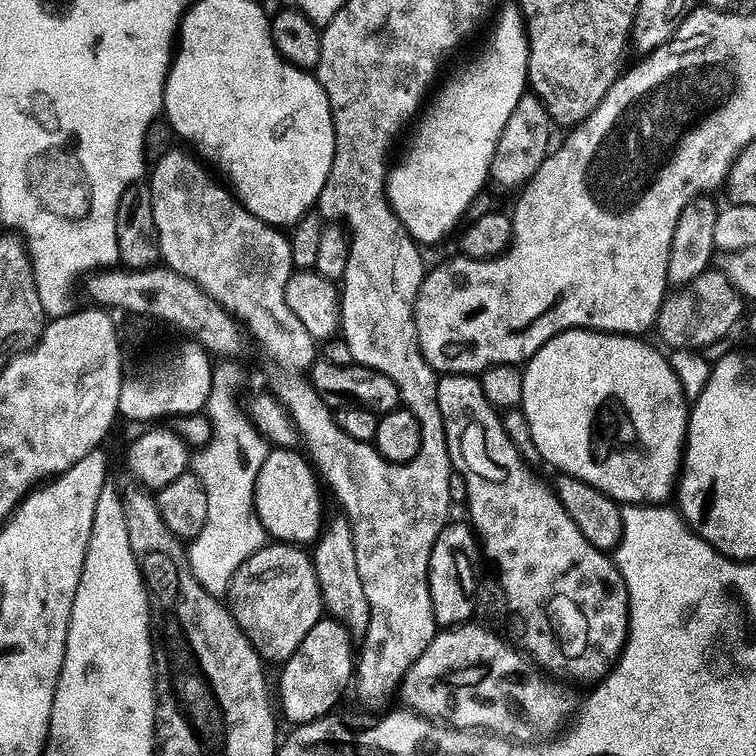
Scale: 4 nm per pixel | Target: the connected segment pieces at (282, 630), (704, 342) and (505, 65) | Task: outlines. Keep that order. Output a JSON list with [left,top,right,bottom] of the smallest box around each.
[[226,542,325,666],[654,270,746,352],[388,3,529,246]]

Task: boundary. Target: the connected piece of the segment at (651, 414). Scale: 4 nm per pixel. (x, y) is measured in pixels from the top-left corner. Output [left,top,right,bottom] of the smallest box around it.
[522,328,690,506]

